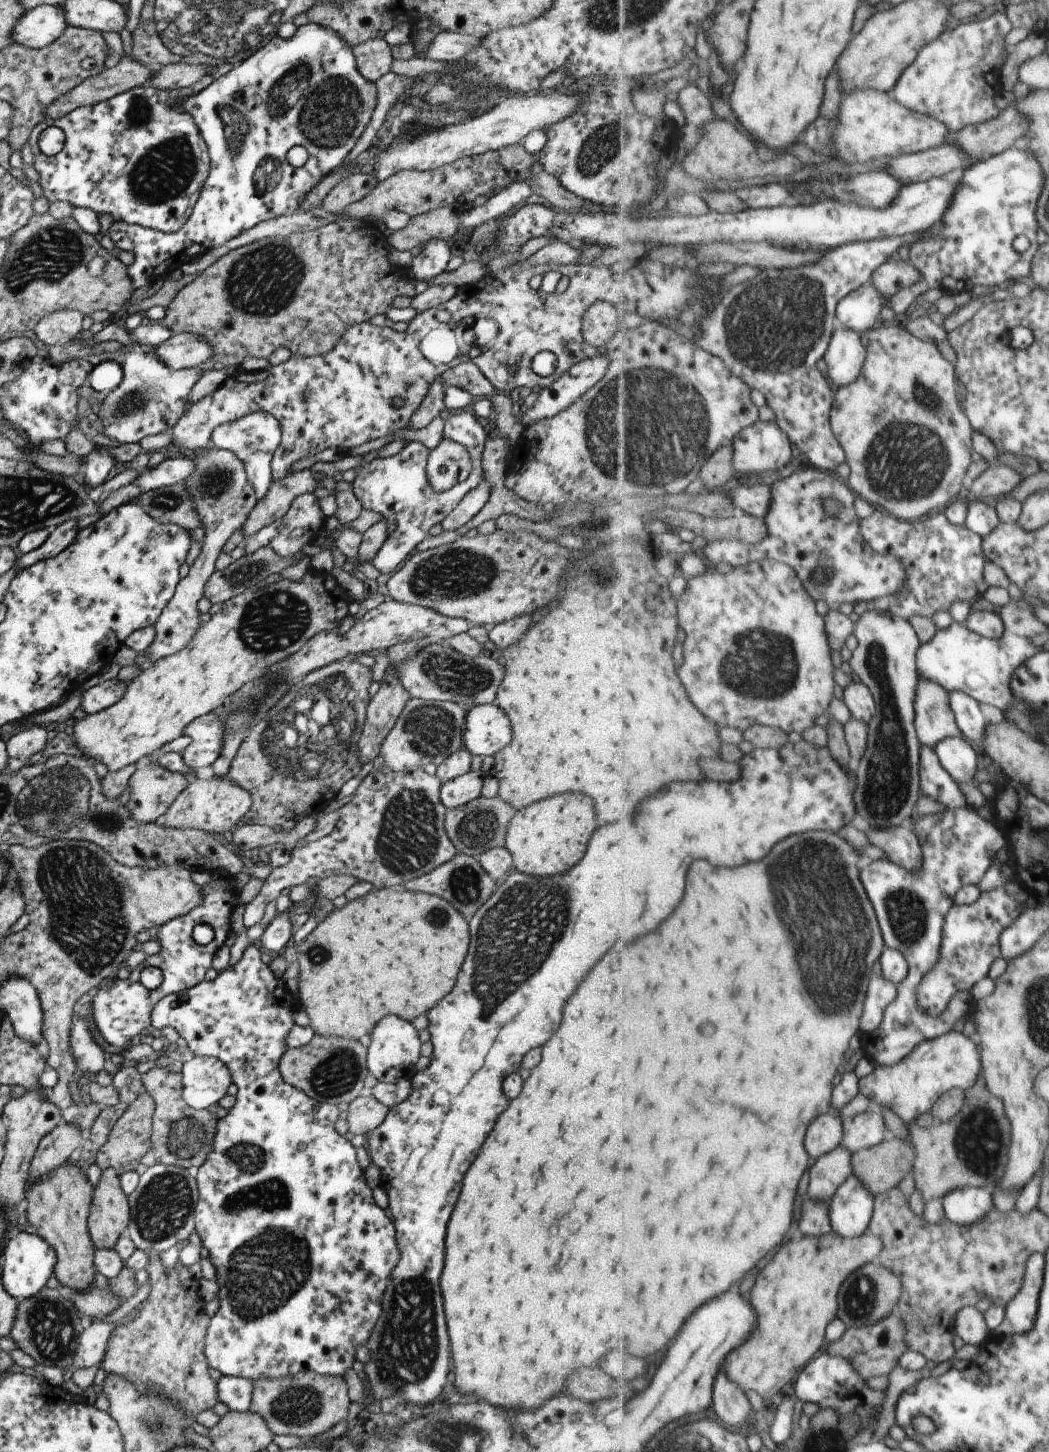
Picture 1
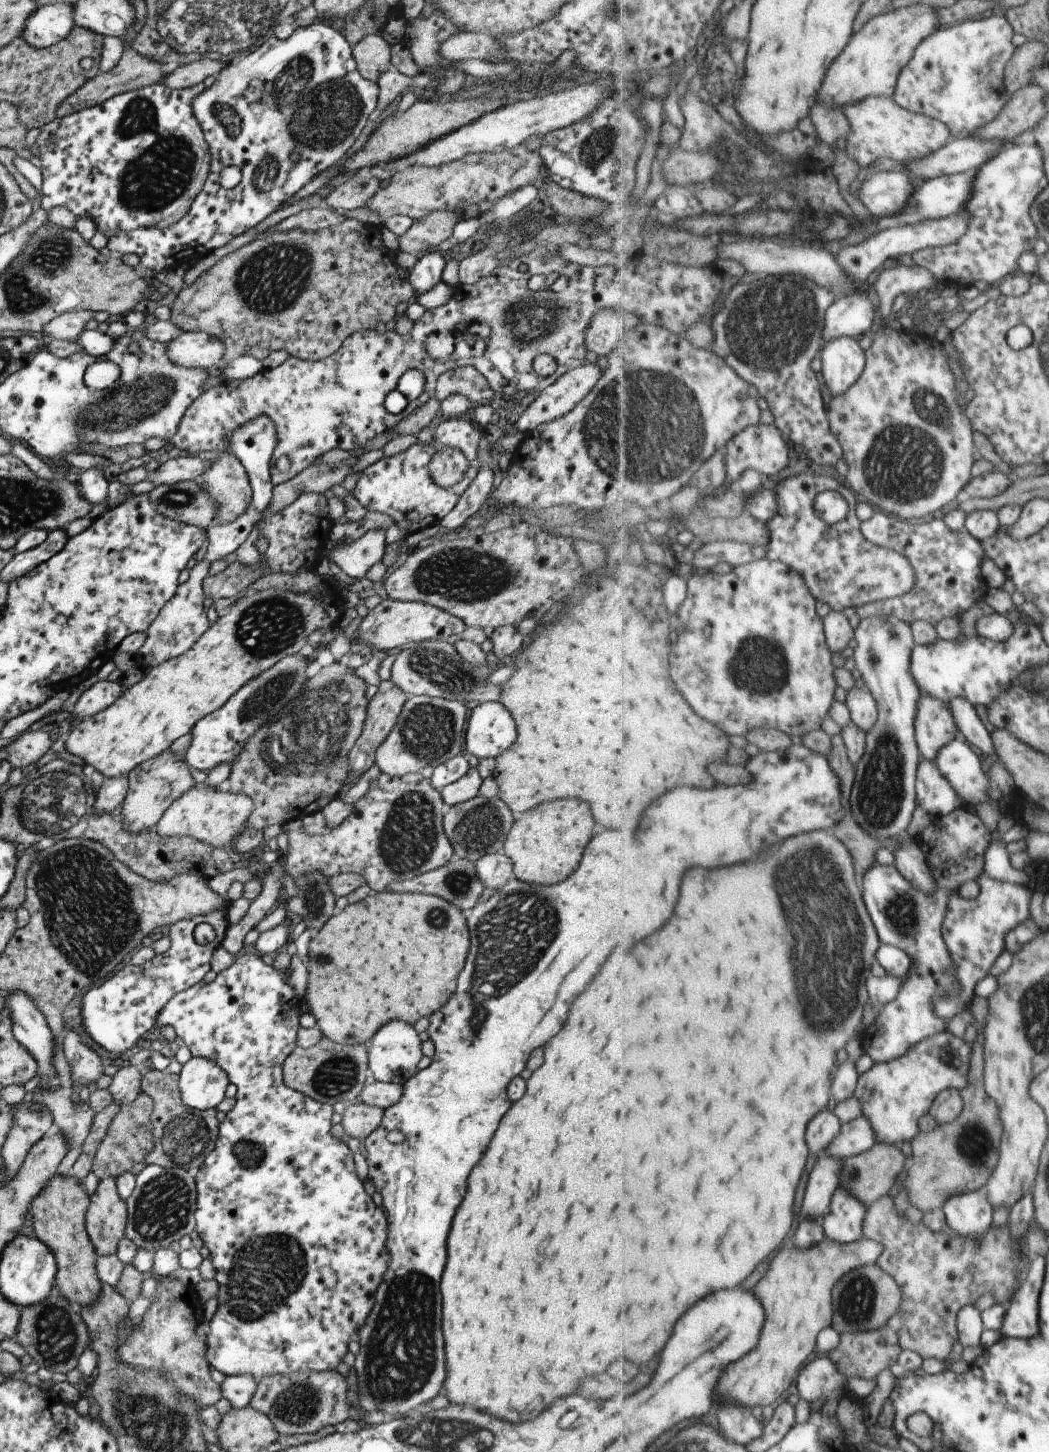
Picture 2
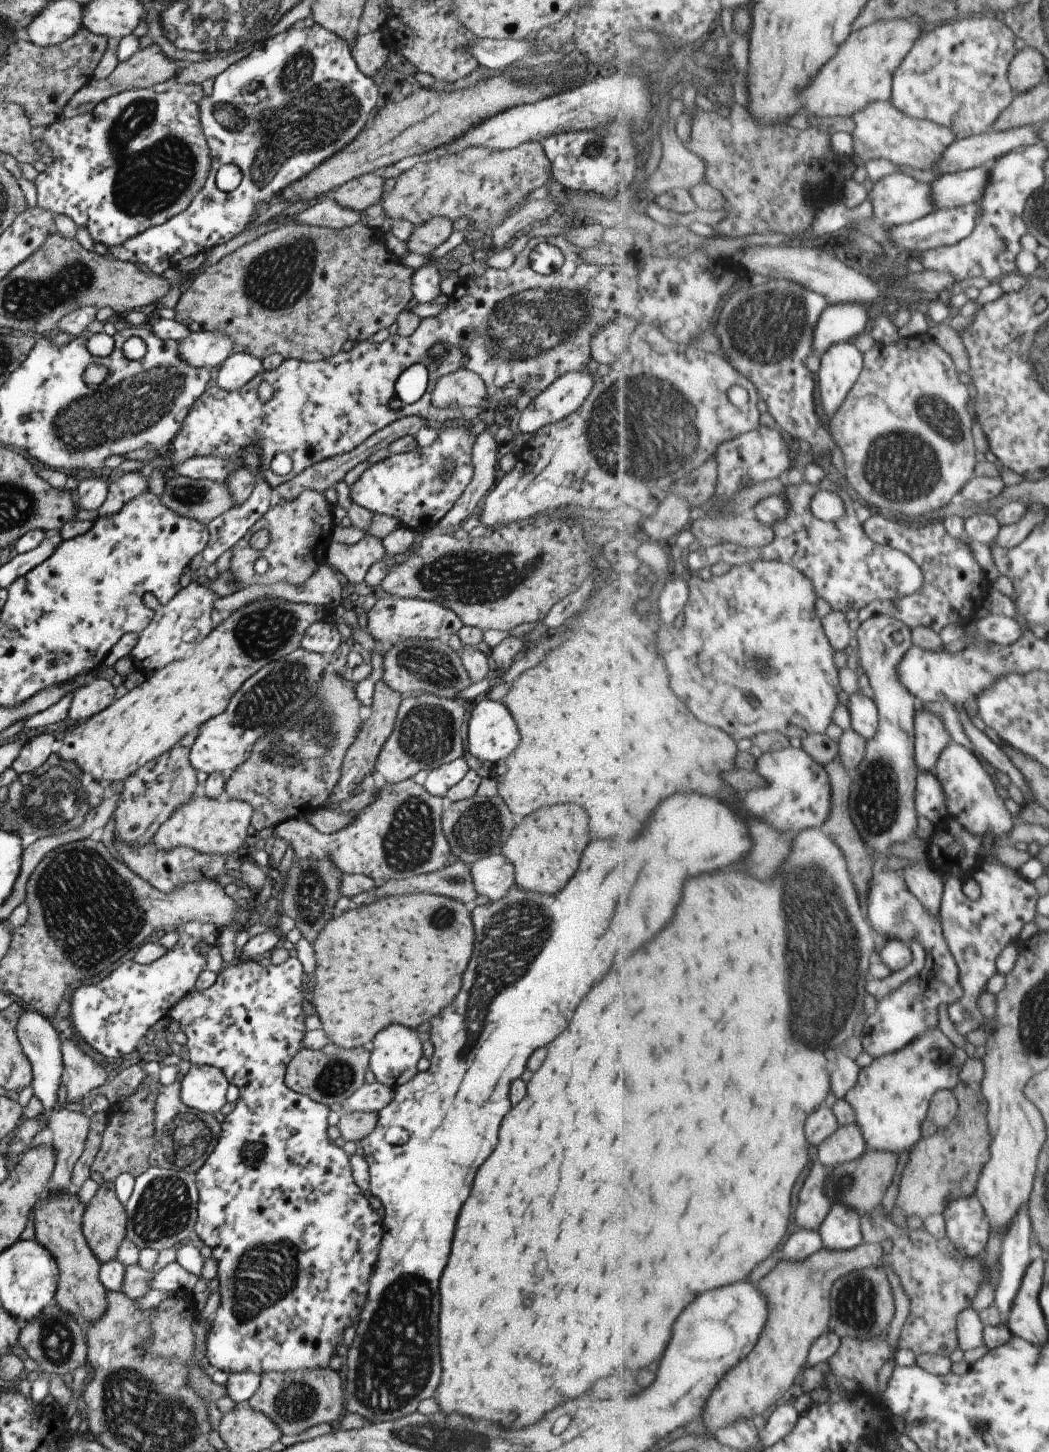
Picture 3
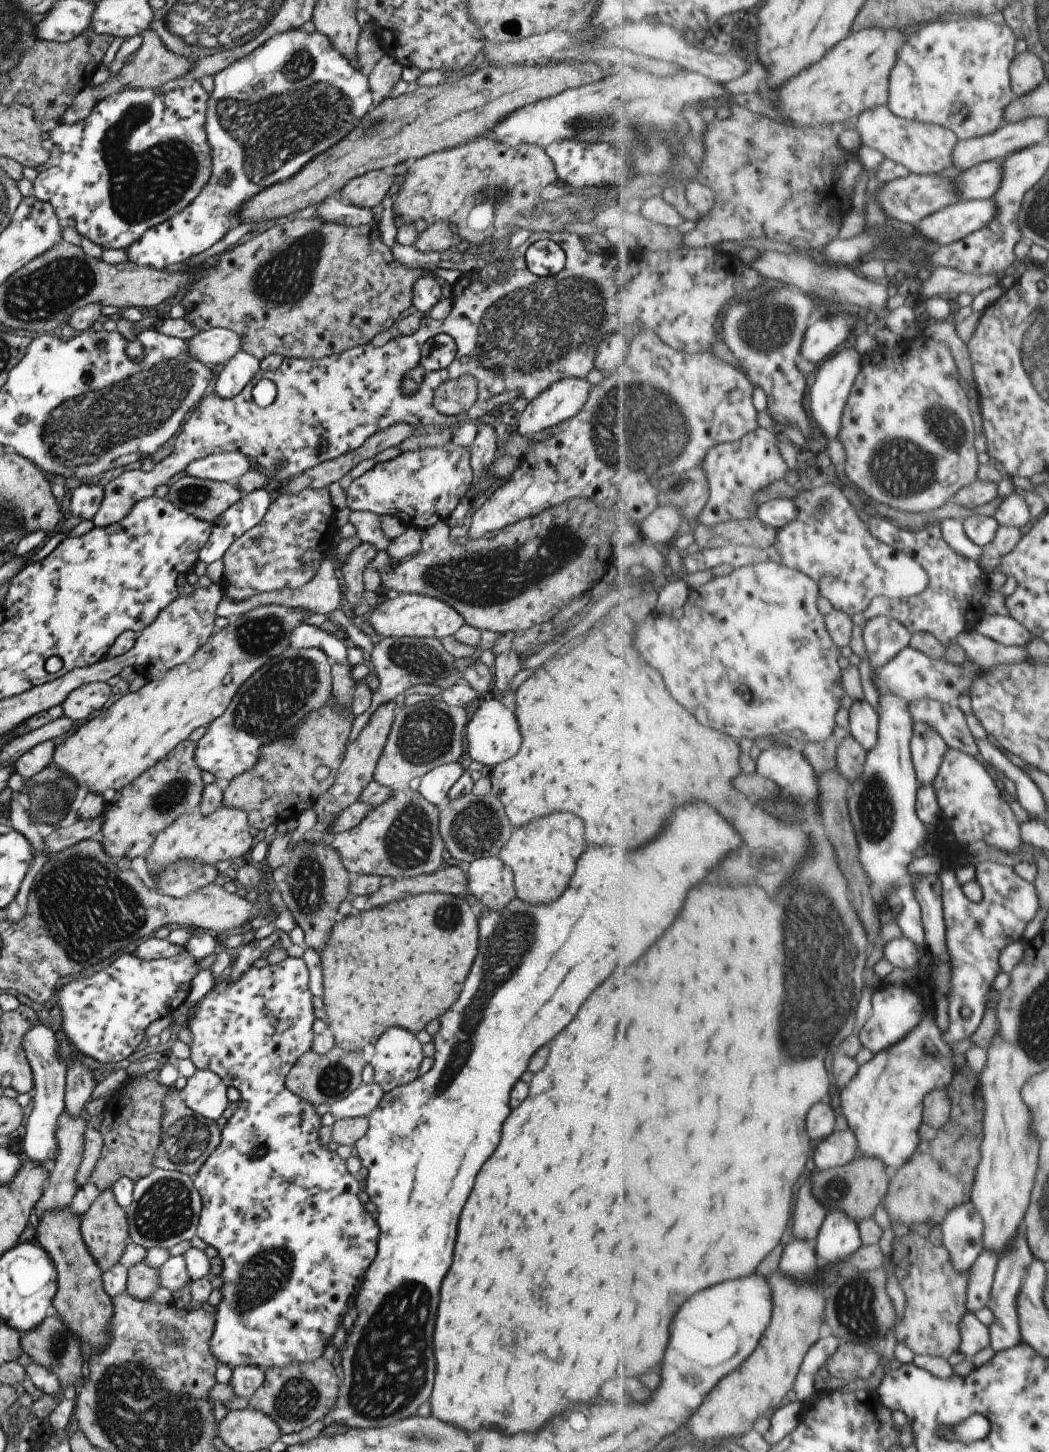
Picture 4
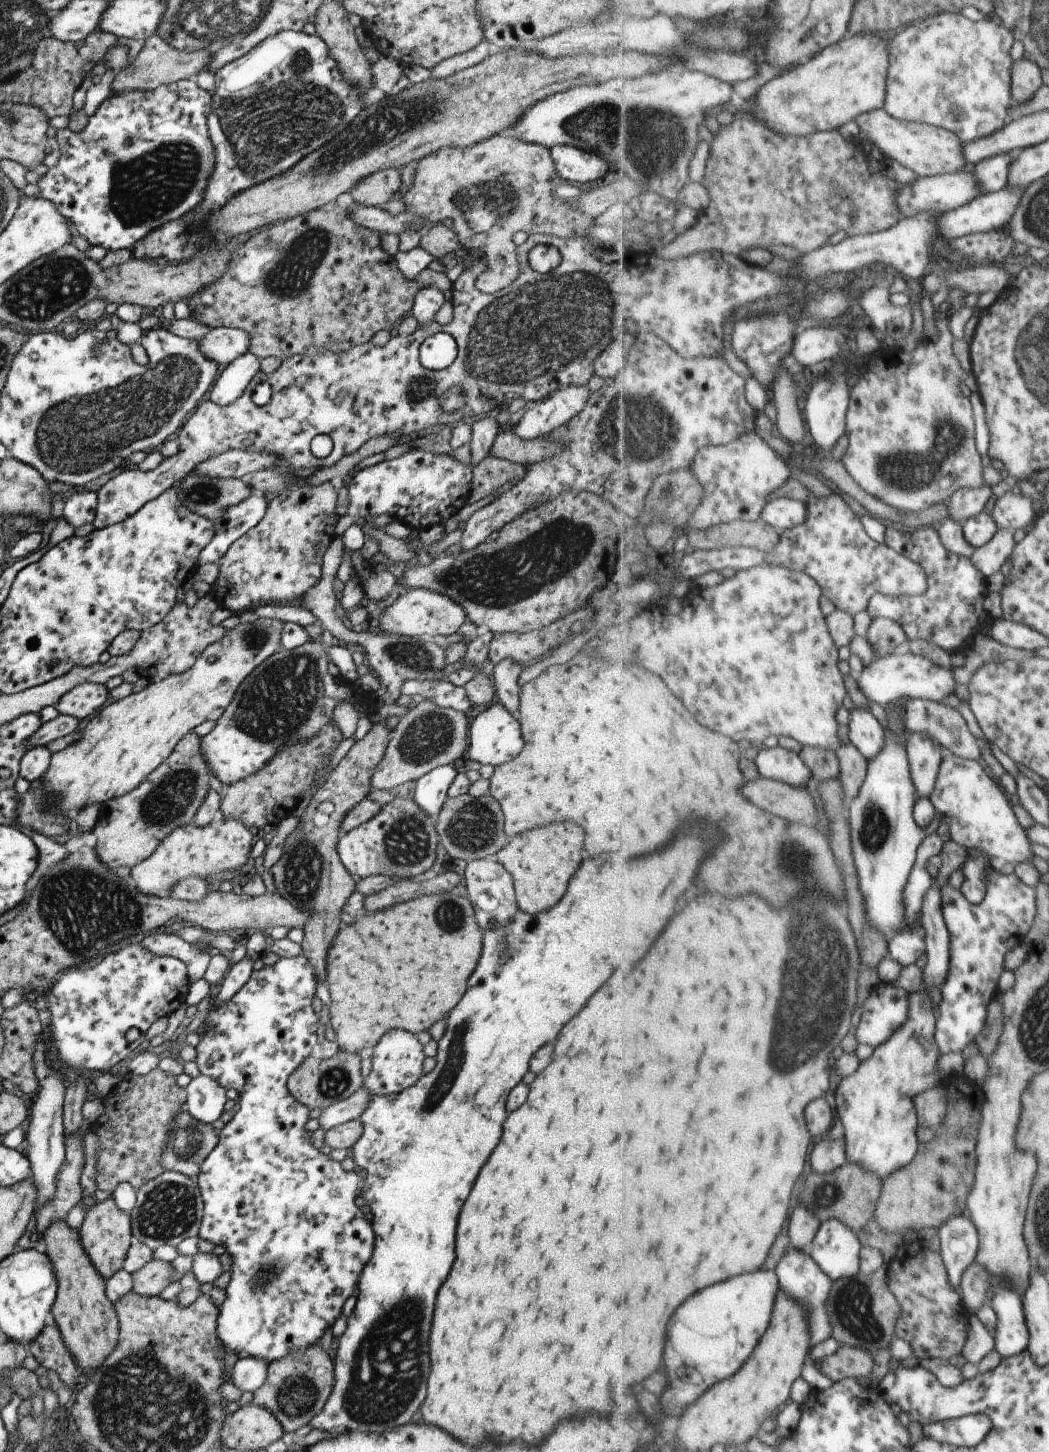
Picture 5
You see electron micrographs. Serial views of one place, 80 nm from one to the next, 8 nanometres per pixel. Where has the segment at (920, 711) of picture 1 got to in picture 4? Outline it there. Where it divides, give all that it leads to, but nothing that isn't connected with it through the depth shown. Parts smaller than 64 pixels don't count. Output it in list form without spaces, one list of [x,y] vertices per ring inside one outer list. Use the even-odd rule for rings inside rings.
[[[923,721],[915,722],[912,757],[921,785],[933,785],[945,753],[950,749],[938,730]]]

